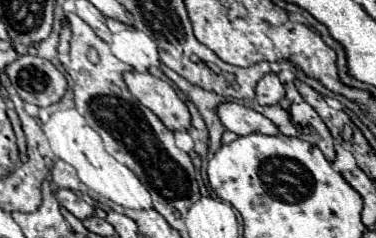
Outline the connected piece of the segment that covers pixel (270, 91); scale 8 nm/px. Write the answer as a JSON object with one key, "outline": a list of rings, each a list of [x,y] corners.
{"outline":[[[267,73],[257,83],[257,103],[259,105],[275,105],[285,97],[285,85],[279,81],[277,73]]]}

